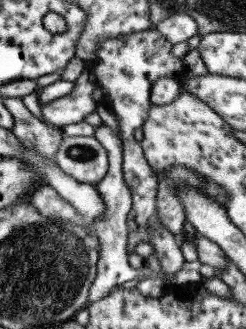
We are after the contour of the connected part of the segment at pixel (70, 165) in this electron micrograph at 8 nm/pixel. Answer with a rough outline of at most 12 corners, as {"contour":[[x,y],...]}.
{"contour":[[64,137],[55,162],[82,184],[111,165],[95,137]]}

